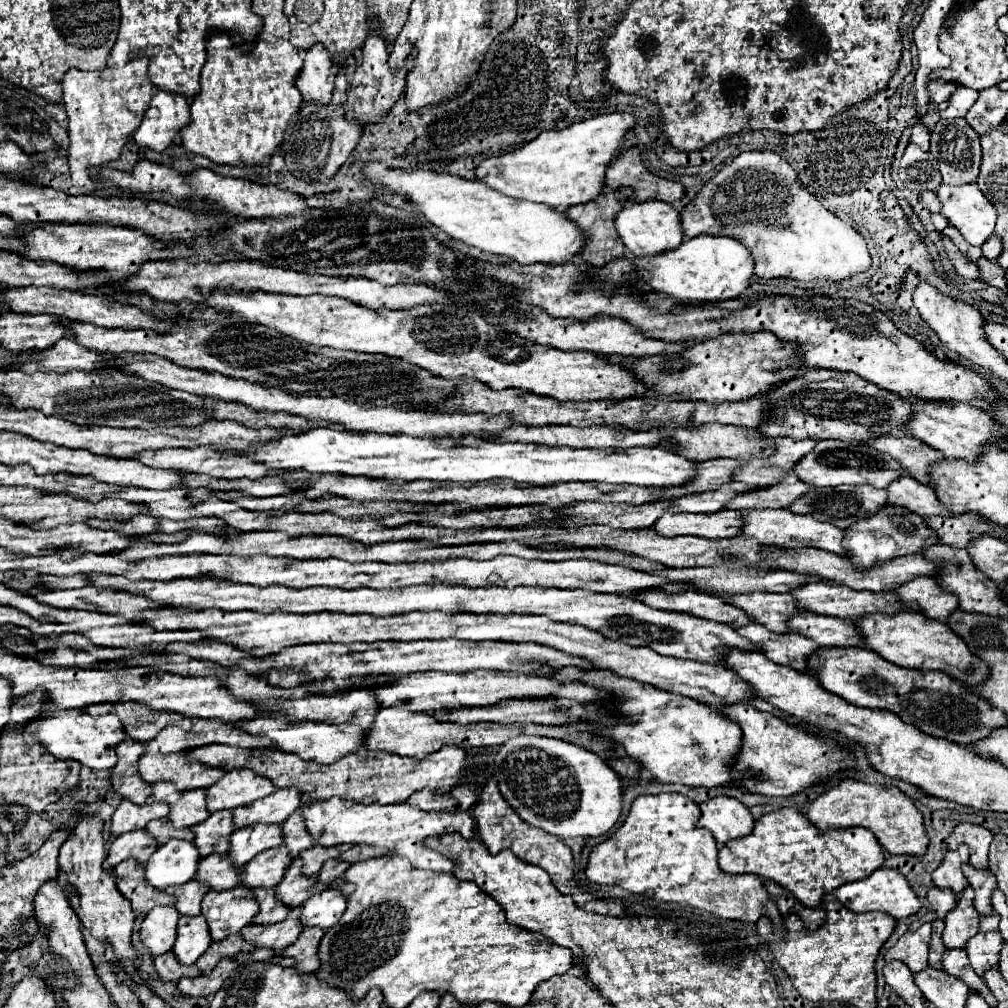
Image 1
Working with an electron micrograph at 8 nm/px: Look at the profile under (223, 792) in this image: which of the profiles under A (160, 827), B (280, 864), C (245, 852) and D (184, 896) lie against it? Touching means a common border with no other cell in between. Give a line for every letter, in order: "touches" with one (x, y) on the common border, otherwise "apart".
A: apart
B: apart
C: apart
D: apart

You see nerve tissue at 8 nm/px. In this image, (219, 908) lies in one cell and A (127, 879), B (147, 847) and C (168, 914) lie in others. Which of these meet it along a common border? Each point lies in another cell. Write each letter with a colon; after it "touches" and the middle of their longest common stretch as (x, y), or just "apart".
A: apart
B: apart
C: apart

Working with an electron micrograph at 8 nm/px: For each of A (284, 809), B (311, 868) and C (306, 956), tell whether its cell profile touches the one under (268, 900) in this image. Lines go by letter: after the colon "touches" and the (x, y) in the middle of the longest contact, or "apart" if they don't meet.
A: apart
B: apart
C: apart

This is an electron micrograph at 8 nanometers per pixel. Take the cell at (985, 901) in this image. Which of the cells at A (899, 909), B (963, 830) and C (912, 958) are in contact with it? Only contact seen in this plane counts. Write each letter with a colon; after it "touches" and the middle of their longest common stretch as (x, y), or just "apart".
A: apart
B: touches (977, 867)
C: apart

